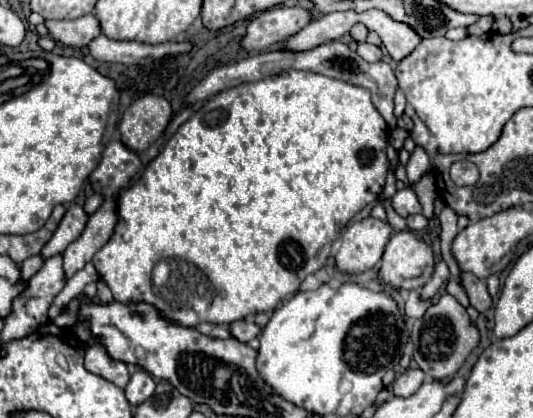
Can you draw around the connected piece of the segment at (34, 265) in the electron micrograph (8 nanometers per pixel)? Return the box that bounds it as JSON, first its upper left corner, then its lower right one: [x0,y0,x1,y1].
[22,256,44,280]

